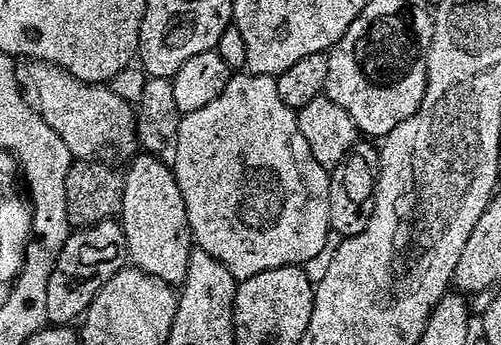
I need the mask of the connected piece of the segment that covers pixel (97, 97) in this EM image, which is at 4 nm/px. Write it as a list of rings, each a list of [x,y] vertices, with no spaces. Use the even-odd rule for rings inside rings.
[[[32,59],[20,66],[19,80],[22,90],[27,91],[37,113],[67,143],[67,151],[77,159],[93,159],[106,149],[117,157],[129,159],[138,152],[137,118],[132,104],[129,105],[105,83],[90,83],[75,79],[65,69],[46,61]]]

